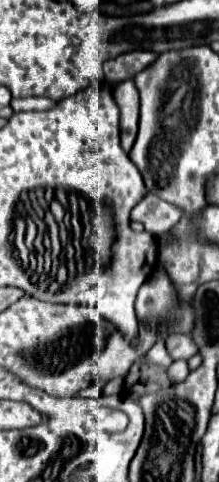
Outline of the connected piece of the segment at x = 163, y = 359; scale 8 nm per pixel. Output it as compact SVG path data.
M157 341L157 343L147 351L147 359L153 361L153 363L157 363L157 365L163 365L163 367L169 367L169 365L173 363L173 357L167 353L165 343L161 343L161 341Z

